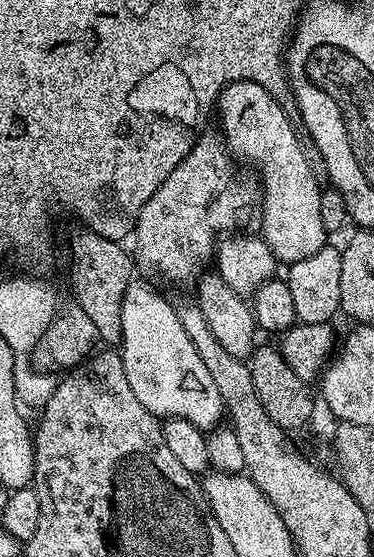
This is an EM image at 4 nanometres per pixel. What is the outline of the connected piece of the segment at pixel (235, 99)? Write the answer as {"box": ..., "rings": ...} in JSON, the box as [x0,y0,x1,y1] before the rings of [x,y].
{"box":[216,80,328,266],"rings":[[[235,80],[233,84],[228,84],[222,89],[216,101],[216,107],[222,111],[220,132],[229,151],[239,161],[255,160],[258,163],[257,171],[262,175],[260,236],[271,248],[276,260],[289,266],[304,258],[314,258],[319,255],[328,244],[326,224],[322,221],[322,192],[318,189],[321,188],[320,181],[314,177],[308,158],[304,158],[304,150],[294,133],[295,125],[291,124],[282,107],[276,102],[273,91],[269,87],[260,86],[256,80]]]}

